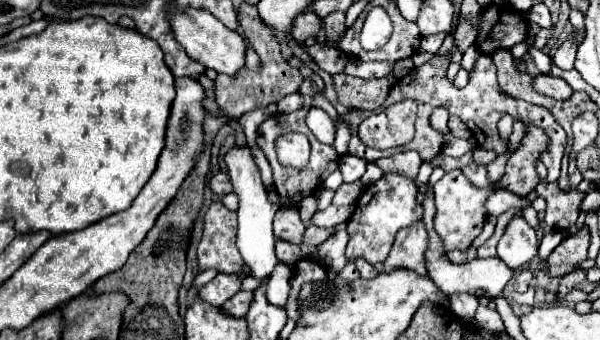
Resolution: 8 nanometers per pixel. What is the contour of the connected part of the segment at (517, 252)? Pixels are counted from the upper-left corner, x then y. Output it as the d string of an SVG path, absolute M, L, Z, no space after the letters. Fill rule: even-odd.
M519 214L509 220L505 234L497 244L497 256L513 270L531 262L537 254L537 236L527 220Z

